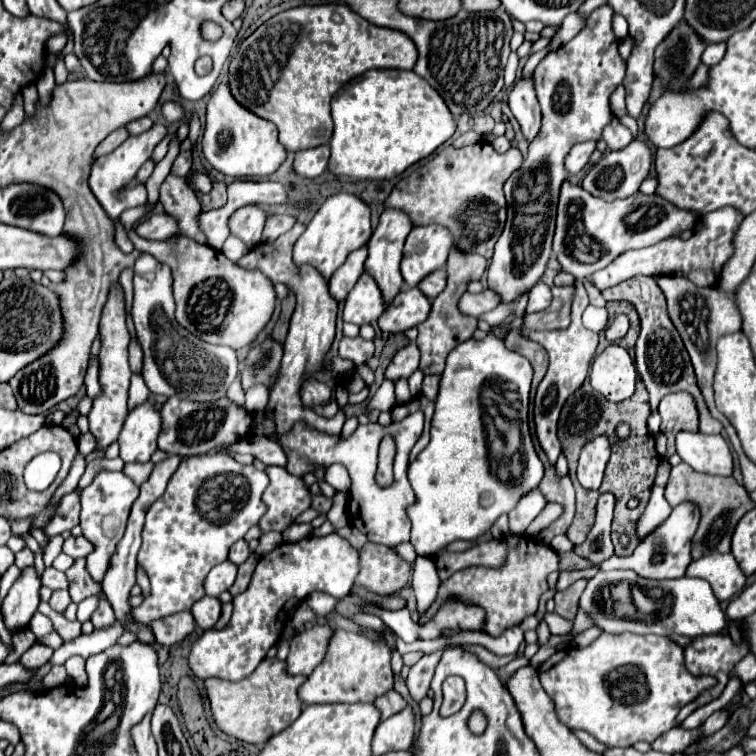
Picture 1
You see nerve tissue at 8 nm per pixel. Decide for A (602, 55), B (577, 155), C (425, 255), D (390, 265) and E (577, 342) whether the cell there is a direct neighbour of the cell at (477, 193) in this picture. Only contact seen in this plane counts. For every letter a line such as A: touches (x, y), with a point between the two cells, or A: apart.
A: touches (506, 207)
B: apart
C: touches (440, 225)
D: touches (404, 211)
E: apart

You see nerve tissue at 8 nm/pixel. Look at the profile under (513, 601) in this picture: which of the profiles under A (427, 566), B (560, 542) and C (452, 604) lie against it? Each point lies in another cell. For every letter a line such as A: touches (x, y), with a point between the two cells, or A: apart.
A: touches (433, 601)
B: touches (554, 549)
C: touches (465, 602)

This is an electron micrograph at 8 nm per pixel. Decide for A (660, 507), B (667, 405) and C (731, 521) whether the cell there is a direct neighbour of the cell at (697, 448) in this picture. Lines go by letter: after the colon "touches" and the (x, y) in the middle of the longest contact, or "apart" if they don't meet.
A: apart
B: touches (681, 431)
C: touches (704, 473)

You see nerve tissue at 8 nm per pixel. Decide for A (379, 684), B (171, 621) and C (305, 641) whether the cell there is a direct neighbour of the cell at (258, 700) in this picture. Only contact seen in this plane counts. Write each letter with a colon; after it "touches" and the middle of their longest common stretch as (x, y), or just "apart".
A: touches (298, 690)
B: apart
C: touches (290, 674)

